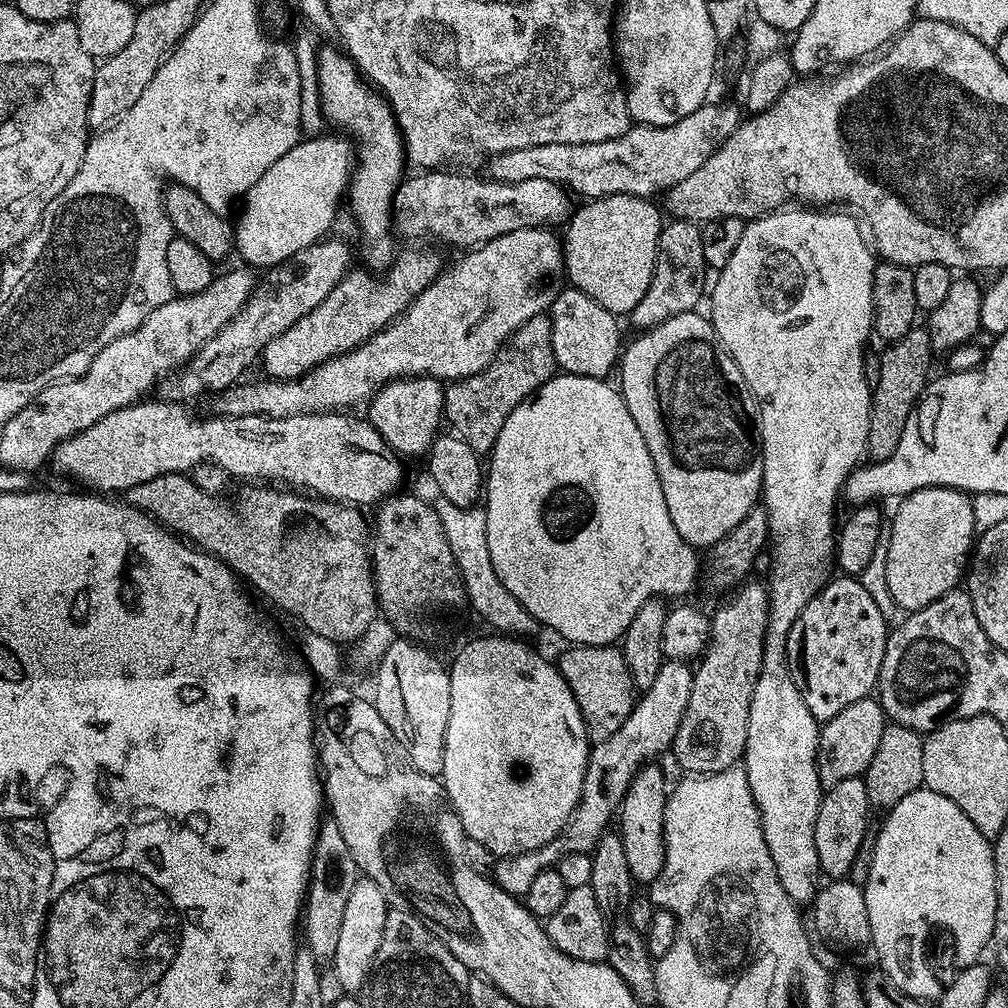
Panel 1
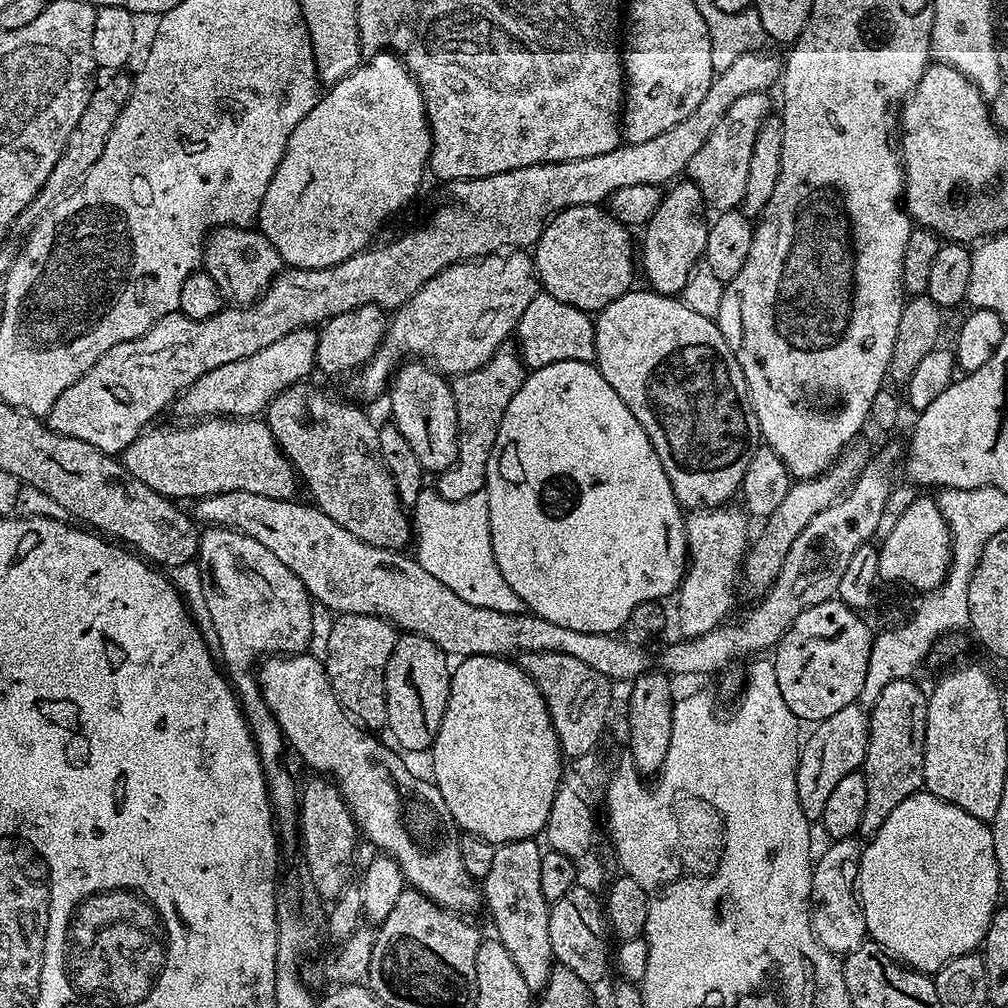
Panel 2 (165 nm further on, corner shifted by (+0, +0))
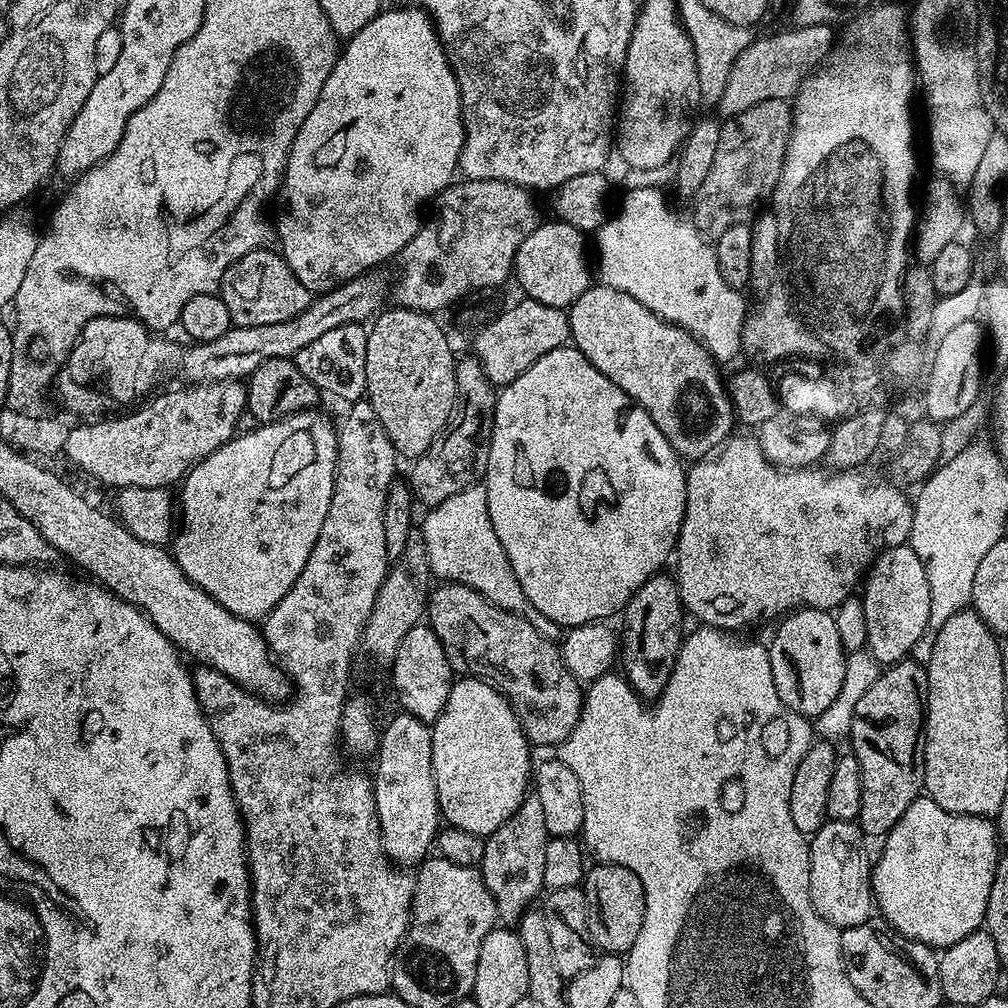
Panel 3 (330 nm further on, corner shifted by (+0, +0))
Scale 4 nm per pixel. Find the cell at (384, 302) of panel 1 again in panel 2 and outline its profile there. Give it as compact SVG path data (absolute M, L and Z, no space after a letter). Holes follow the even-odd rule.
M299 328L278 342L250 354L250 358L238 358L238 362L226 362L210 374L202 374L177 399L174 408L184 418L256 418L267 409L269 402L291 384L301 383L316 363L317 333L312 328Z

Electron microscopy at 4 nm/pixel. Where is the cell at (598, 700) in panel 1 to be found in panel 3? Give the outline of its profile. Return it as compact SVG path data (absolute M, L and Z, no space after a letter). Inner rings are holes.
M440 582L428 597L426 623L438 634L453 673L485 680L506 697L529 745L558 746L574 730L585 689L563 664L559 647L538 634L526 618L494 606L472 588Z

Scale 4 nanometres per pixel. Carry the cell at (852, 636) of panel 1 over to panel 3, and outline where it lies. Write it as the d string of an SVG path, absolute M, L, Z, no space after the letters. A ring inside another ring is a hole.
M801 608L785 615L780 622L772 644L767 645L774 690L778 690L778 698L782 698L787 711L797 716L818 717L834 698L838 698L846 674L846 653L838 638L836 617L828 610Z

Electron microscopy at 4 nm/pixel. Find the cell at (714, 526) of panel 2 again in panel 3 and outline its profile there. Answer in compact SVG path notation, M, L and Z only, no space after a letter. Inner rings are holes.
M733 435L724 441L719 448L703 460L695 461L686 472L686 510L680 523L680 534L676 538L674 549L674 564L676 572L674 579L680 591L680 601L684 603L684 611L689 617L697 616L701 625L709 628L729 630L728 628L744 628L755 622L759 616L776 616L791 613L801 608L819 608L821 610L835 610L843 600L849 599L852 592L857 591L862 577L871 568L877 556L888 548L896 548L900 544L908 544L912 534L912 506L913 501L903 496L899 487L887 479L879 480L871 476L868 470L849 470L839 473L835 470L819 472L819 467L792 468L785 470L778 468L765 459L760 450L760 444L755 435Z

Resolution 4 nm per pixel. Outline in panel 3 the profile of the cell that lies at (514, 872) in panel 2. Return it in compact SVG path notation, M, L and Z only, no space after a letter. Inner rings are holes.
M535 794L525 796L518 810L485 839L484 857L478 867L486 890L490 890L496 900L496 918L501 925L519 925L524 913L533 907L532 899L541 895L544 888L542 865L546 863L549 839L542 802L538 802Z

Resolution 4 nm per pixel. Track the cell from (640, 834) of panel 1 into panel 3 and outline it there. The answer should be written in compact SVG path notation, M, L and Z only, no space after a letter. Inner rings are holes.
M657 574L642 582L642 586L630 598L622 613L622 675L637 696L645 702L655 701L662 694L674 670L676 653L680 650L682 633L685 631L686 613L684 603L680 601L680 591L675 579L671 575L664 575Z

